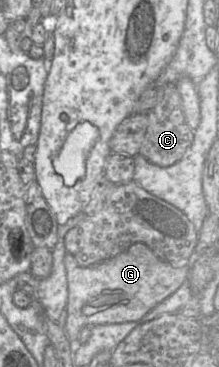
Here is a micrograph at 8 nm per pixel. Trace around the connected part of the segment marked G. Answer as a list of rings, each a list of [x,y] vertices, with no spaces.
[[[134,243],[123,252],[116,256],[102,261],[98,264],[89,267],[80,266],[71,253],[66,252],[64,256],[64,265],[66,268],[67,282],[68,282],[68,302],[67,302],[67,318],[64,326],[64,331],[68,337],[69,343],[78,343],[79,333],[85,326],[94,326],[101,324],[123,323],[129,321],[137,321],[146,315],[151,309],[153,309],[160,302],[165,300],[171,294],[173,294],[186,280],[190,265],[184,265],[182,267],[174,267],[166,261],[160,259],[146,244]]]

